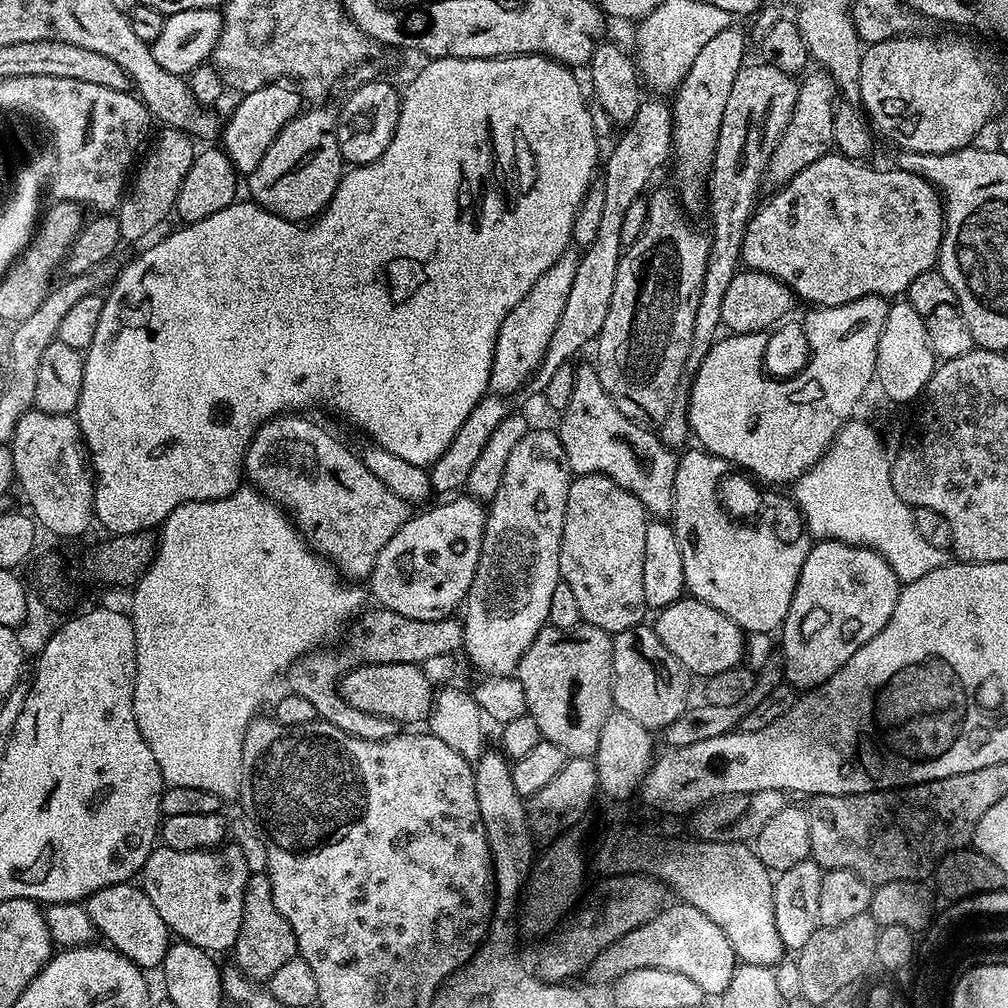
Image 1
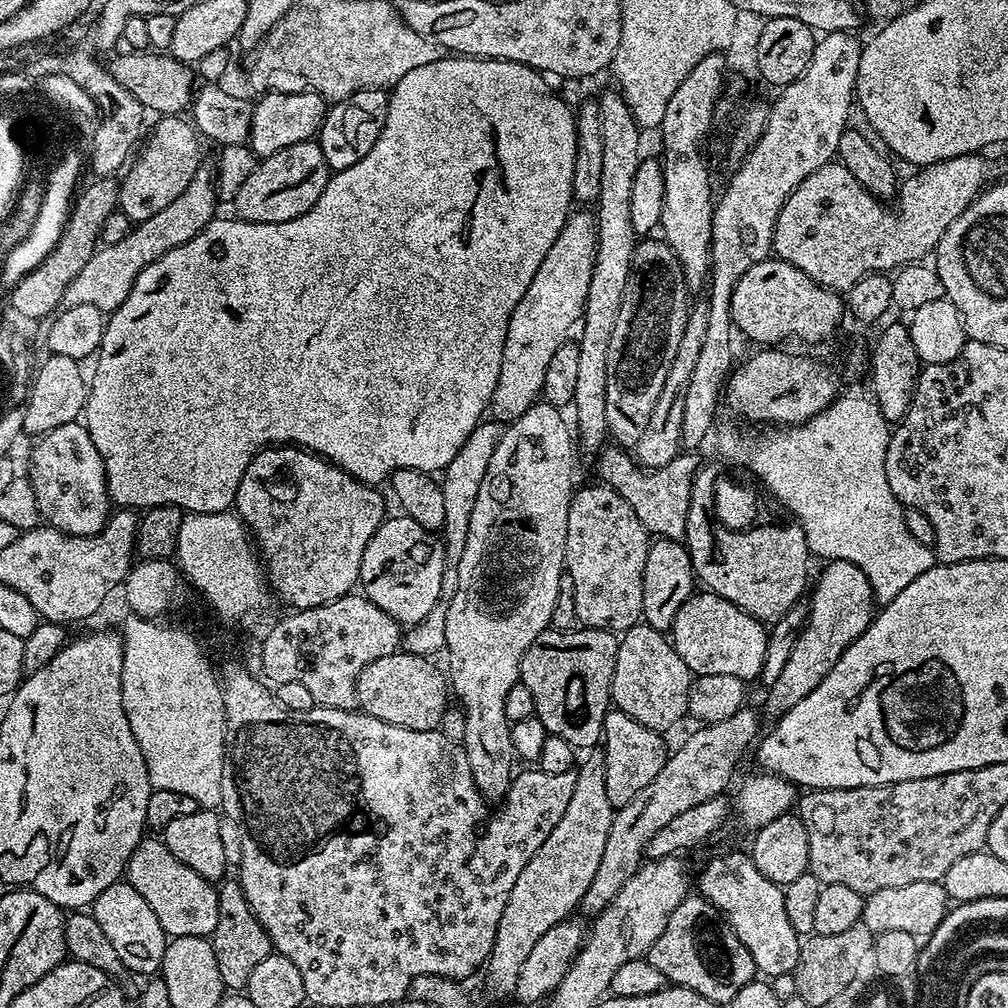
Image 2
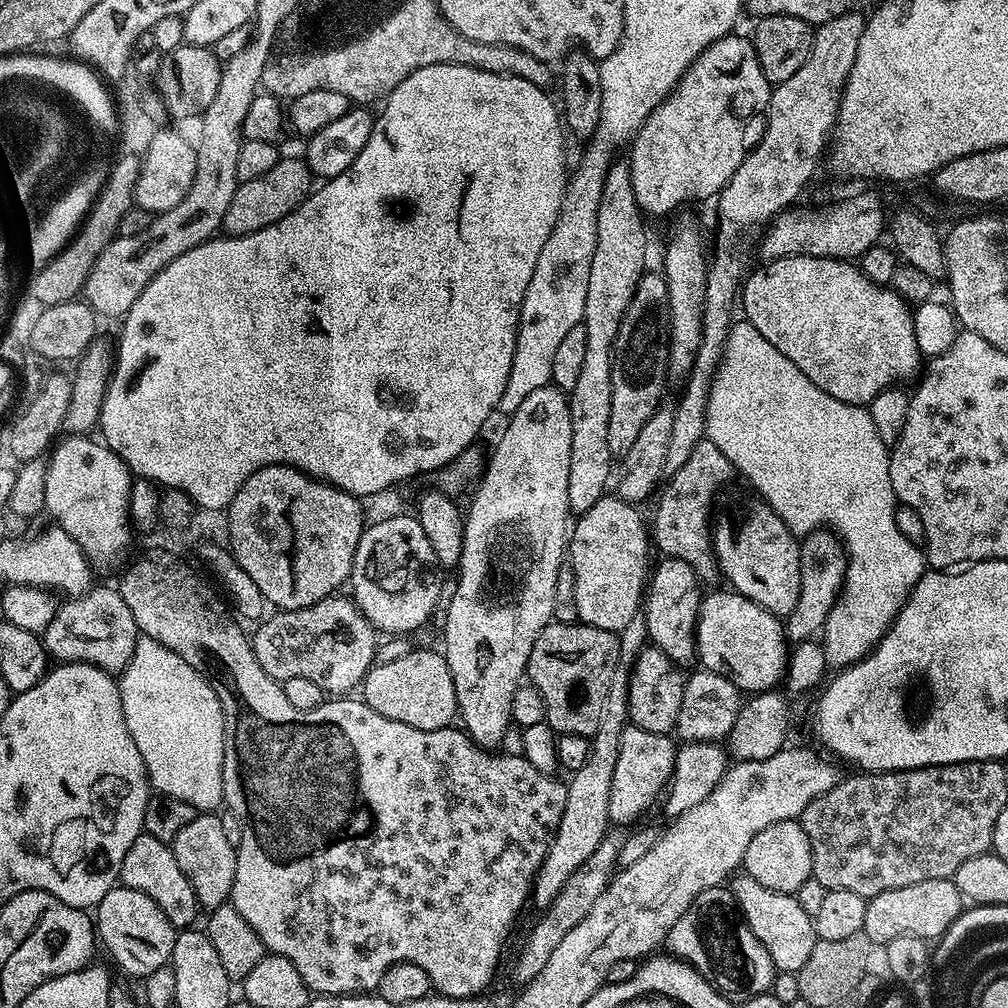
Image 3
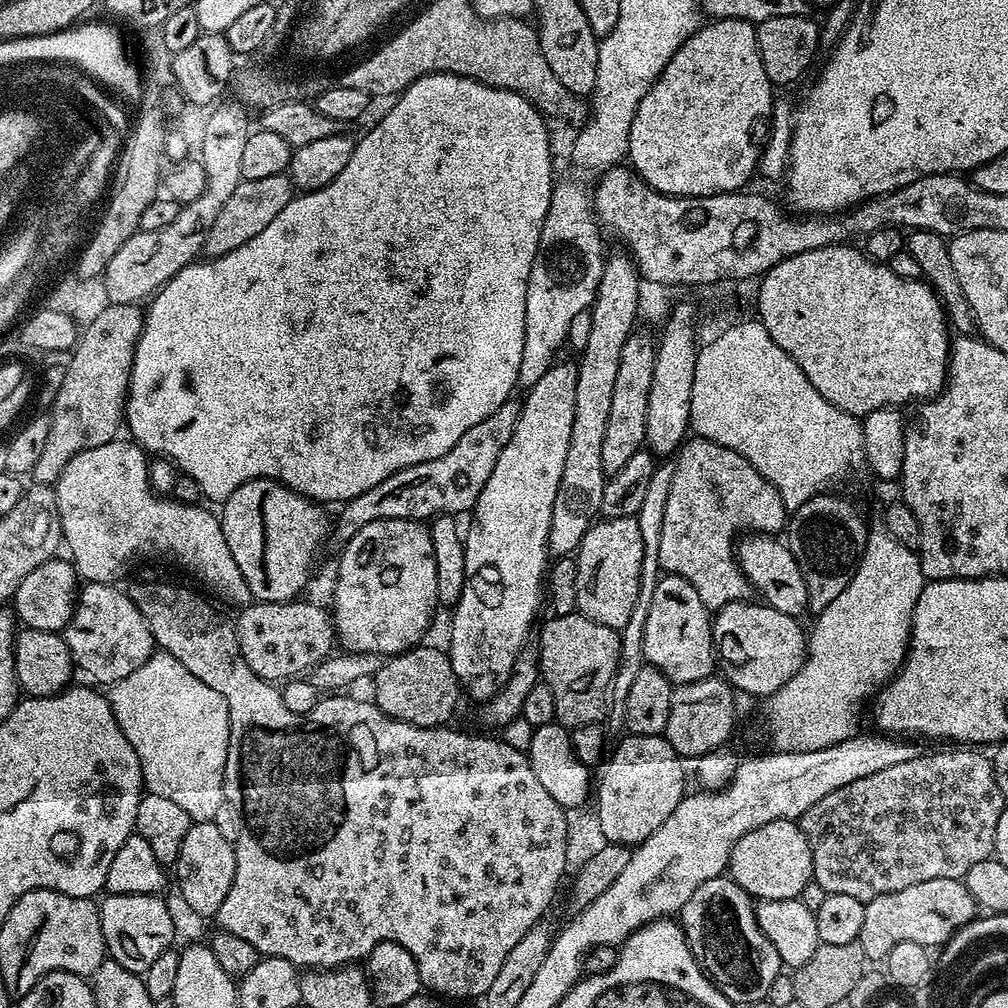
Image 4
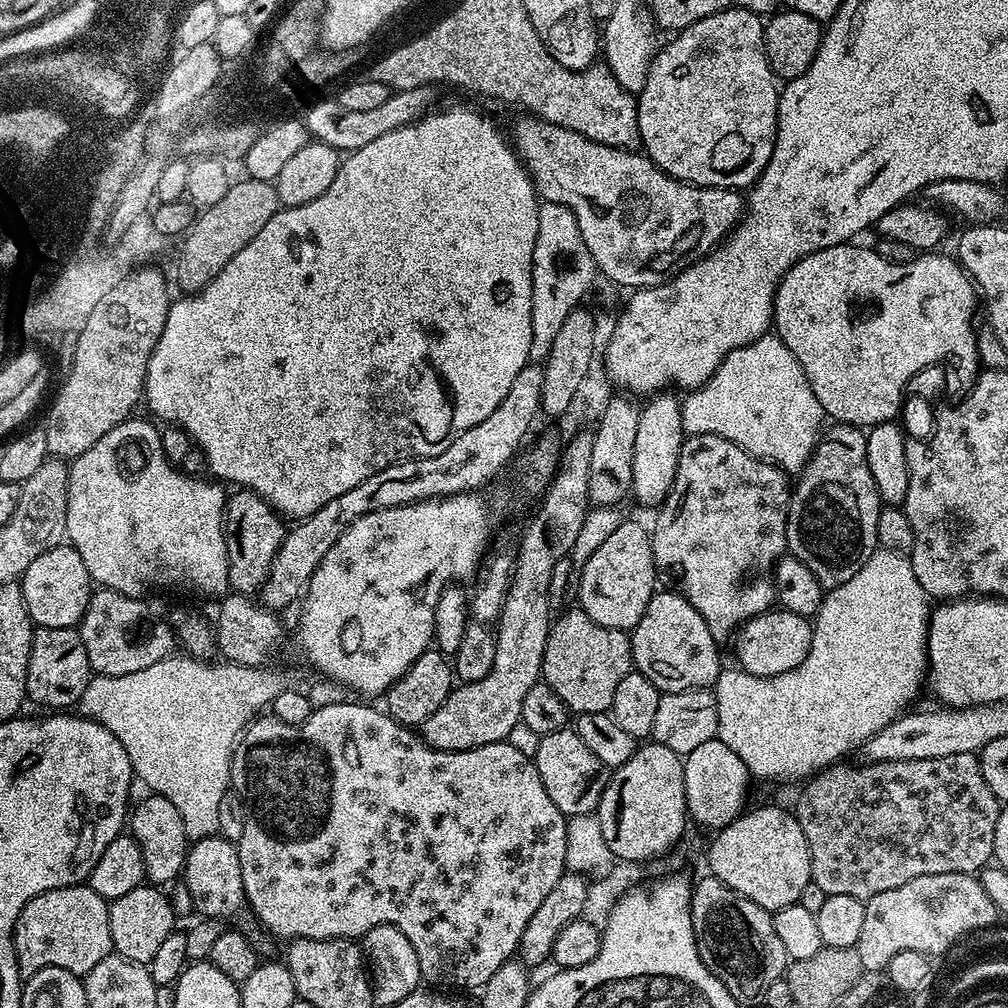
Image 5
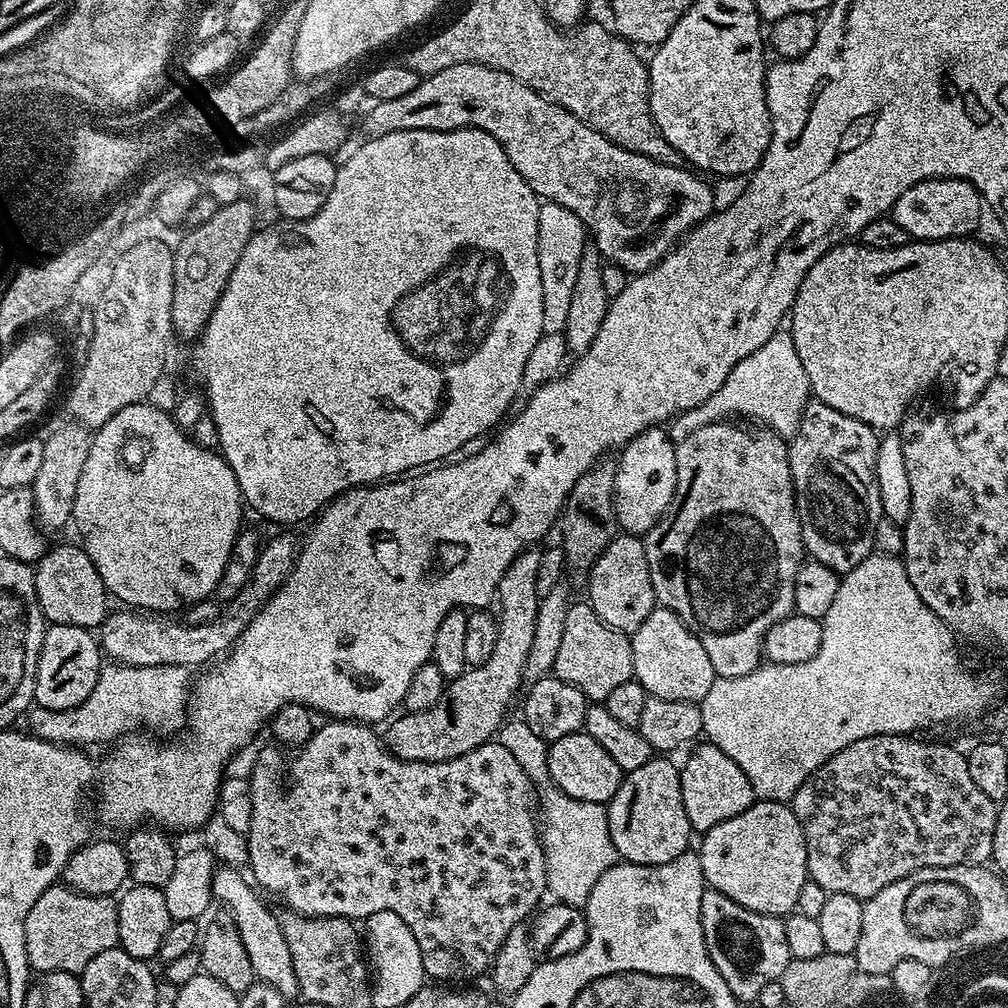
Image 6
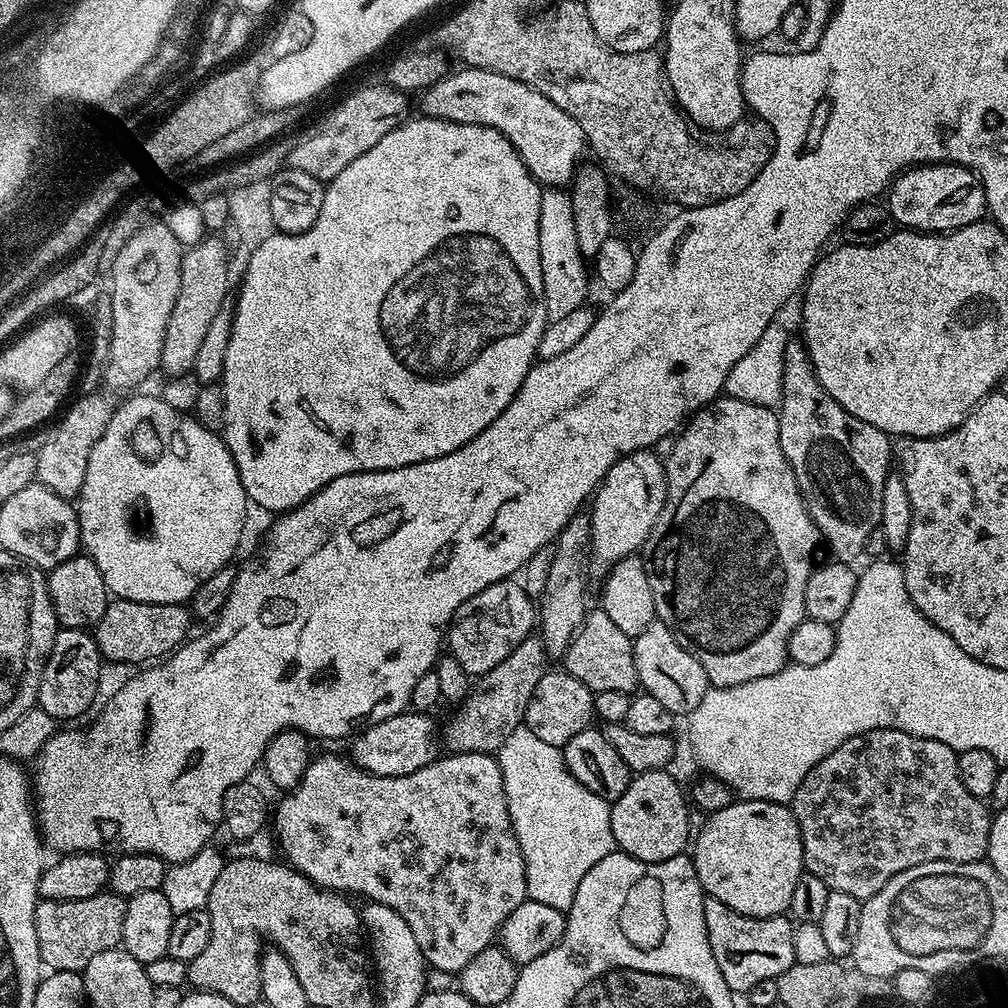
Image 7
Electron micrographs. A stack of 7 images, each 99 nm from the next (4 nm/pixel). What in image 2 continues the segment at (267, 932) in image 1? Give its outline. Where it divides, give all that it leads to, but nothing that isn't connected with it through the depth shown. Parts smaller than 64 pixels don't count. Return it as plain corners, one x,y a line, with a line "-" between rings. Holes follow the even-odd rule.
225,879
219,885
218,891
220,893
218,926
210,937
214,958
218,958
218,974
222,974
225,989
244,990
250,982
250,974
264,958
274,952
272,939
266,934
256,915
248,909
239,879

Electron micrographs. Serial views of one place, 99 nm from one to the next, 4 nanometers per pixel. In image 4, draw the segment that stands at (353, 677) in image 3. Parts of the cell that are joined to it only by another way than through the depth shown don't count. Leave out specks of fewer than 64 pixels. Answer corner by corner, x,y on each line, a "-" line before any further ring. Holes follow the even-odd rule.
297,598
295,600
289,600
283,604
265,604
263,602
253,602
247,606
239,609
240,617
235,617
234,623
236,625
236,637
238,638
238,646
240,647
240,653
242,658
246,658
246,666
250,666
250,670
254,670
254,674
258,674
262,679
269,682
283,682
291,680
293,678
301,677
303,674
308,674
316,665
322,663
325,659
333,655
334,649
337,647
338,637
336,634
336,626
334,623
334,617
327,607
319,608
316,604
307,604
304,598

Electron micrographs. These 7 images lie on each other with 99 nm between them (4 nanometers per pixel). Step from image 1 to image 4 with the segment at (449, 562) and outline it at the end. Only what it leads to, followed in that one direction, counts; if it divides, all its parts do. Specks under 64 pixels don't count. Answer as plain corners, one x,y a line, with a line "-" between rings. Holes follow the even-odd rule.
379,520
378,522
370,522
366,526
362,526
362,530
358,530
358,534
354,534
354,538
350,538
348,544
343,545
340,556
340,569
336,572
336,589
332,592
332,604
330,603
330,611
334,617
336,626
336,634
341,645
349,653
355,652
376,652
383,658
396,656
399,652
406,652
410,648
415,648
421,643
420,640
424,636
424,631
428,628
428,623
432,620
432,607
437,607
436,599
436,567
434,566
434,558
432,557
432,543
430,542
430,534
427,527
419,520

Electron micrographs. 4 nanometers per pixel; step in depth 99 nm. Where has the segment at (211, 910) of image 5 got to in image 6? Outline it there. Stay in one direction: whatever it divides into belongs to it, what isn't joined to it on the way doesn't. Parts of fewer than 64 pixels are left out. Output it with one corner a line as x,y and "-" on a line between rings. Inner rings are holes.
217,867
212,873
211,881
213,897
219,903
220,900
224,903
225,910
232,915
229,916
231,923
236,925
238,934
242,938
242,946
246,946
253,977
278,990
286,1001
292,1002
292,999
297,999
300,996
300,987
298,978
294,974
294,962
290,959
290,946
286,943
286,934
282,934
281,917
279,915
276,917
260,901
261,893
241,869

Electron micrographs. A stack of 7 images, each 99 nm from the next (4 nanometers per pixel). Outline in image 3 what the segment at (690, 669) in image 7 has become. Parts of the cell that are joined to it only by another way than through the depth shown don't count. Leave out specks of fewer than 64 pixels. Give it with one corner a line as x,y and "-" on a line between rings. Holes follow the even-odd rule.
671,558
661,559
661,564
651,569
646,581
646,595
642,601
642,615
648,623
648,639
655,647
666,654
677,666
693,663
696,660
696,615
700,609
702,599
701,581
698,579
695,570
686,566
686,562
673,560

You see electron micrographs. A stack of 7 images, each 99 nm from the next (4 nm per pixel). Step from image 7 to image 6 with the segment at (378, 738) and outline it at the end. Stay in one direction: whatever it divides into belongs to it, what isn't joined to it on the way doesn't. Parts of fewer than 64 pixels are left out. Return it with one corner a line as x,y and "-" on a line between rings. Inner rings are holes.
525,550
514,558
514,562
510,562
502,574
498,585
500,614
493,653
480,665
469,667
461,676
455,677
445,687
443,698
430,710
404,712
387,725
388,749
399,760
446,762
489,743
499,733
520,683
526,680
528,655
534,642
534,622
538,618
541,597
536,589
539,561
539,551

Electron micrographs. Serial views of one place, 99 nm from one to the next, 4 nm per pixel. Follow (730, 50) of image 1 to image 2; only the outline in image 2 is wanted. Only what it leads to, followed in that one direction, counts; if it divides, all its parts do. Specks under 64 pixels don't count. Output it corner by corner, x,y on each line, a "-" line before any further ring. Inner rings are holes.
713,54
702,58
702,62
698,62
698,66
694,66
686,78
682,78
682,86
674,90
666,106
666,114
658,125
658,133
664,139
664,201
659,231
670,250
674,250
682,266
684,281
692,290
703,289
710,280
714,192
712,196
712,176
708,173
704,147
708,144
708,135
716,120
716,103
724,92
724,72
726,63
723,55

